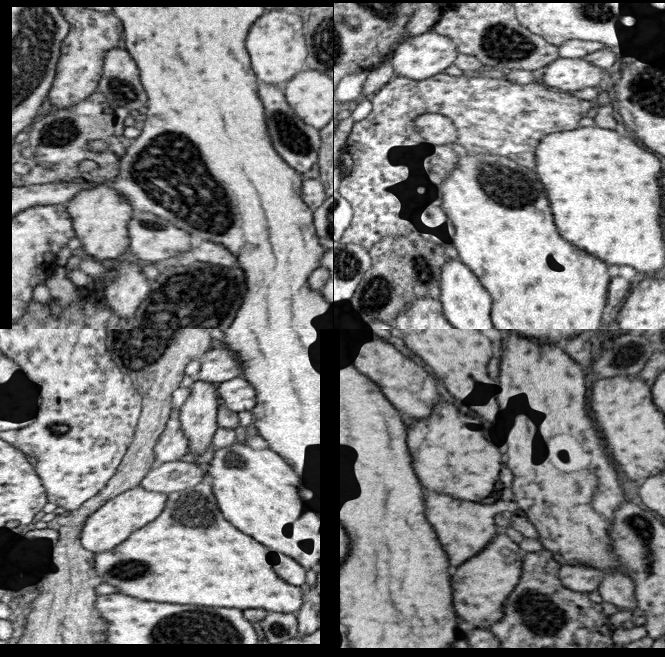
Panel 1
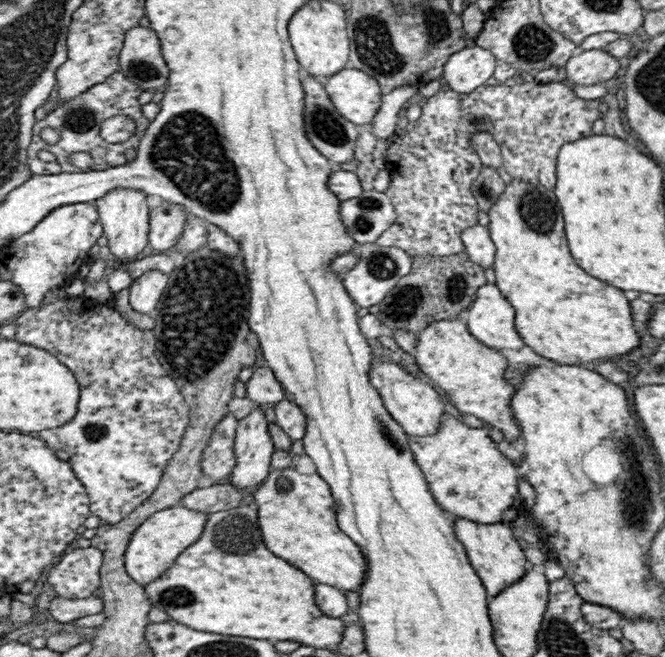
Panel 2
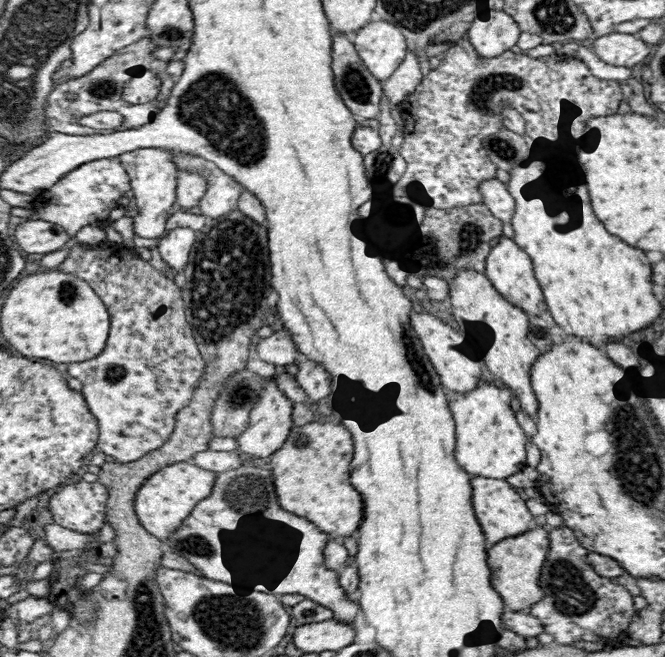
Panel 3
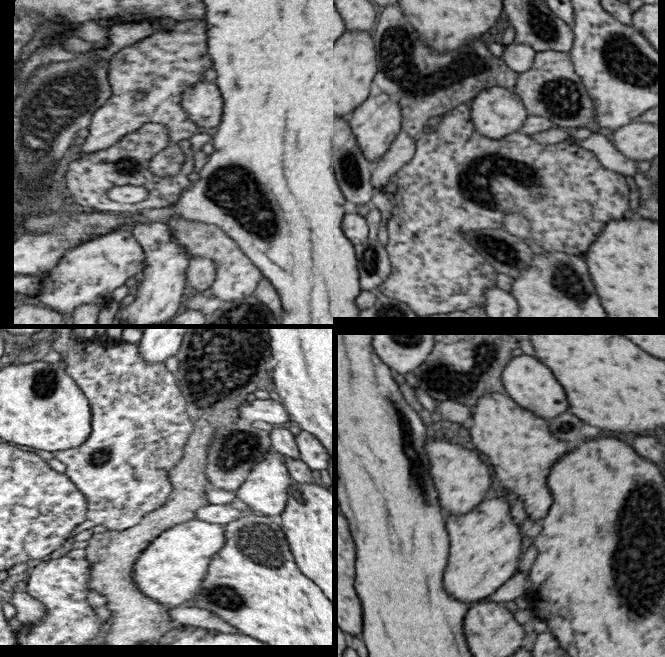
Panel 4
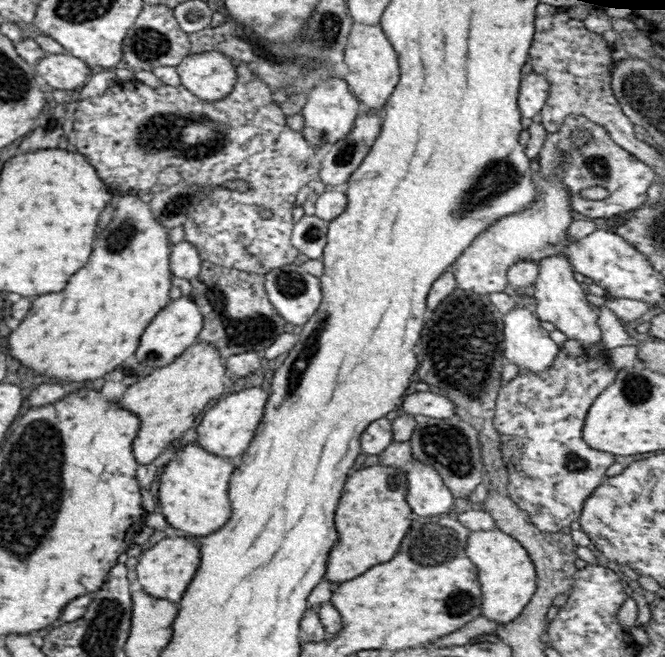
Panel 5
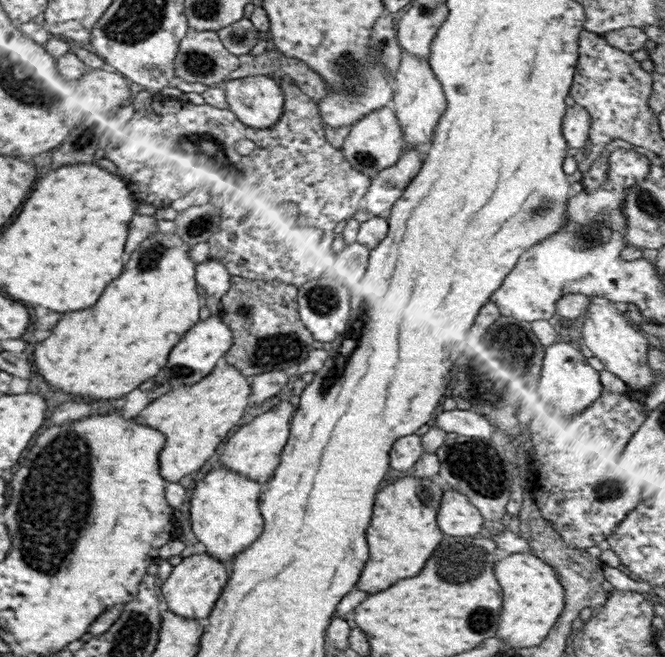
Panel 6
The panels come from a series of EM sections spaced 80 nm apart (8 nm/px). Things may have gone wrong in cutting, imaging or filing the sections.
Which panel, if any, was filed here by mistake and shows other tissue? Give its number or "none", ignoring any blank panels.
none

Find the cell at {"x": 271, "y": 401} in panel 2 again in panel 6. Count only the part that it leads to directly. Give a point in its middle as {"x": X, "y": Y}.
{"x": 468, "y": 424}

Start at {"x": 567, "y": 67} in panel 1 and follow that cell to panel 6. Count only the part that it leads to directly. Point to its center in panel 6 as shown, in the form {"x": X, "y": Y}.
{"x": 106, "y": 89}

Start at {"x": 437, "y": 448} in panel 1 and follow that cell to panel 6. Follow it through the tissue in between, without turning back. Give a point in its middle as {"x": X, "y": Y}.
{"x": 224, "y": 513}

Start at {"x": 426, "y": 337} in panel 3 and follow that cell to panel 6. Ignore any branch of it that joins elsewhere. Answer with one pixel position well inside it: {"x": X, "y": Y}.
{"x": 253, "y": 452}

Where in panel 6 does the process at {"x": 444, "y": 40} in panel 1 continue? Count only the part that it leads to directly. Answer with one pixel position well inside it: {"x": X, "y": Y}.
{"x": 256, "y": 100}

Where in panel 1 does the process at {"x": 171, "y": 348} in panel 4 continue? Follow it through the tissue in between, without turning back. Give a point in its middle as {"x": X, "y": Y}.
{"x": 132, "y": 286}

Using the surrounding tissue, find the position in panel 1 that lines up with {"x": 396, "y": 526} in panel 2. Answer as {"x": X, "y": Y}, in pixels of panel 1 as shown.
{"x": 376, "y": 506}

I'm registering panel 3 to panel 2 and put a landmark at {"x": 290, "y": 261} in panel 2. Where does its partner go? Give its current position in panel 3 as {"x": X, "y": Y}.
{"x": 311, "y": 215}

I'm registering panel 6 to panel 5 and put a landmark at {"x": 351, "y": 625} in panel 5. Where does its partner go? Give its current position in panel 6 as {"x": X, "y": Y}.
{"x": 378, "y": 641}

